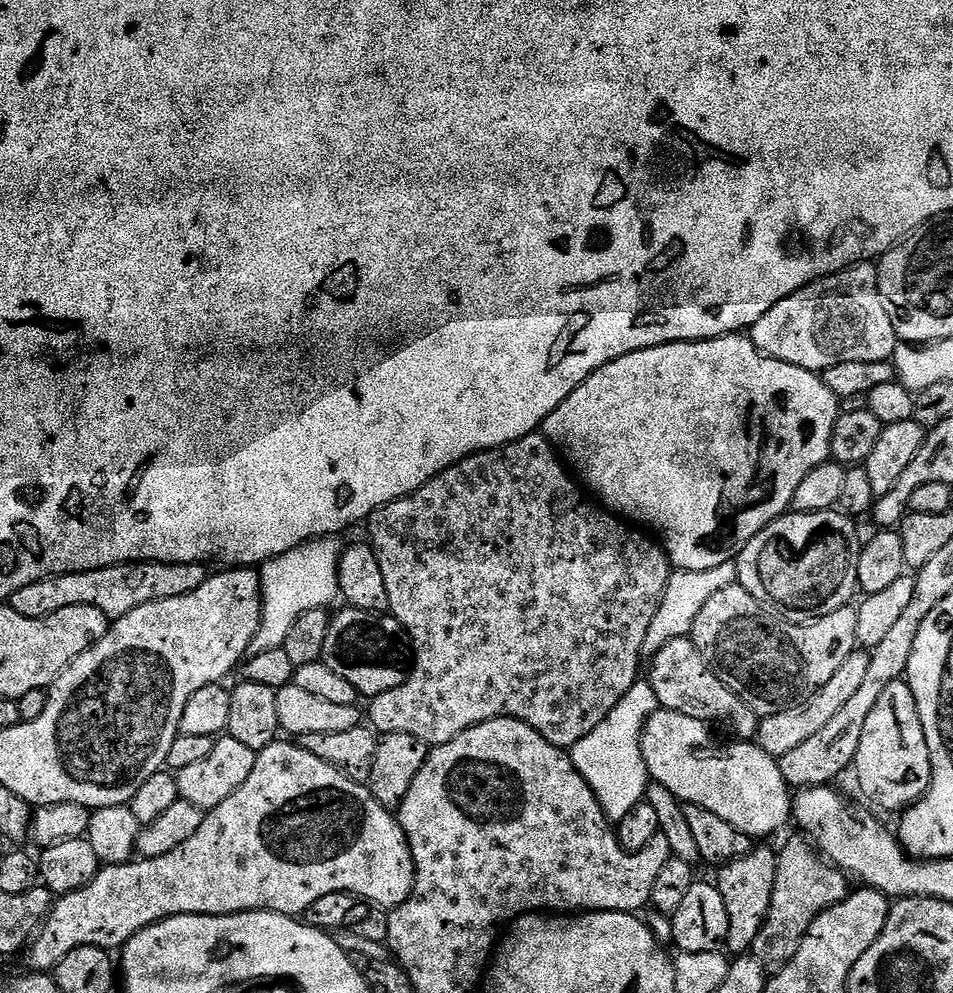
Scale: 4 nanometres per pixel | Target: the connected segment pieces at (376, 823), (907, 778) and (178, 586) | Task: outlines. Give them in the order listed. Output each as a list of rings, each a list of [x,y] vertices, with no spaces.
[[[277,742],[256,753],[254,770],[250,770],[250,778],[246,778],[246,782],[242,782],[242,786],[238,786],[238,790],[234,790],[234,794],[230,794],[230,798],[226,798],[226,802],[222,802],[205,815],[202,826],[198,826],[198,834],[194,834],[194,838],[190,838],[190,842],[182,842],[182,846],[170,850],[170,854],[166,854],[162,858],[153,860],[140,858],[127,864],[110,864],[101,867],[96,877],[84,888],[61,895],[53,903],[52,911],[48,913],[43,928],[36,933],[27,949],[26,957],[28,956],[28,964],[32,967],[29,969],[36,974],[51,973],[60,965],[62,958],[66,958],[66,954],[70,954],[70,950],[75,948],[123,949],[128,940],[134,938],[134,934],[138,934],[143,928],[148,928],[151,924],[157,924],[160,920],[171,916],[232,916],[236,912],[280,912],[283,916],[296,918],[307,913],[308,908],[314,906],[314,902],[318,902],[318,898],[326,898],[326,894],[338,894],[339,892],[361,896],[368,903],[385,910],[405,904],[414,890],[416,867],[414,858],[410,854],[408,840],[400,829],[399,819],[374,799],[371,788],[345,776],[334,766],[322,762],[322,758],[310,754],[310,750],[301,748],[299,743],[288,743],[292,744]]]
[[[901,678],[890,682],[890,686],[882,690],[878,702],[874,702],[874,710],[870,710],[870,715],[866,718],[866,727],[862,729],[862,742],[858,742],[855,772],[856,780],[860,783],[860,792],[873,804],[873,809],[881,808],[884,812],[900,814],[911,808],[928,792],[928,787],[932,784],[930,746],[926,746],[926,734],[922,730],[918,706],[914,702],[914,694],[907,679]]]
[[[115,564],[89,572],[67,572],[61,576],[48,576],[30,586],[22,586],[12,596],[10,607],[26,618],[42,620],[66,606],[94,606],[106,614],[109,621],[121,620],[130,610],[166,598],[178,598],[201,588],[210,572],[204,564]]]

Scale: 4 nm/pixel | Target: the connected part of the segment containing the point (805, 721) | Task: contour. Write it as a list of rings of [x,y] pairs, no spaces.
[[[864,650],[854,651],[850,658],[846,658],[846,662],[842,662],[842,666],[838,666],[834,678],[830,678],[830,682],[826,682],[826,686],[822,686],[822,690],[816,695],[794,708],[786,708],[773,716],[763,717],[758,729],[760,749],[768,756],[779,758],[790,754],[790,750],[802,746],[806,738],[818,734],[818,730],[822,730],[822,726],[826,726],[826,722],[830,722],[830,718],[834,718],[834,714],[842,710],[842,706],[846,706],[846,701],[859,690],[862,682],[866,682],[866,670],[870,670],[869,653]]]

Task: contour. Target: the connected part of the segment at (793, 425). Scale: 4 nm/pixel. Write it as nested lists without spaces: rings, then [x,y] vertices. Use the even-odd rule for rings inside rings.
[[[733,334],[716,336],[713,340],[684,340],[680,344],[663,344],[611,360],[609,364],[604,364],[597,372],[590,374],[590,378],[580,383],[544,419],[542,435],[567,461],[571,471],[582,481],[583,487],[607,511],[627,518],[633,525],[643,526],[645,529],[653,528],[648,530],[662,541],[662,547],[667,552],[673,569],[681,572],[714,570],[714,566],[735,561],[740,551],[771,520],[785,515],[791,509],[794,490],[798,490],[802,478],[806,478],[806,474],[810,474],[810,470],[814,470],[819,464],[829,463],[832,455],[832,434],[841,411],[841,401],[824,385],[823,379],[817,373],[765,356],[756,349],[747,335]]]

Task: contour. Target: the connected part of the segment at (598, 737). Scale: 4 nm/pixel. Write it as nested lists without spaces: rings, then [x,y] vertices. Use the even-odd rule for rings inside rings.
[[[644,678],[637,679],[636,684],[630,686],[630,690],[622,698],[622,702],[618,702],[618,706],[614,706],[614,710],[606,714],[602,723],[570,749],[578,774],[582,774],[582,778],[598,798],[609,821],[619,822],[626,818],[626,814],[630,814],[630,810],[634,810],[634,806],[645,799],[650,777],[640,740],[644,737],[646,722],[659,708],[660,703],[651,683]]]

